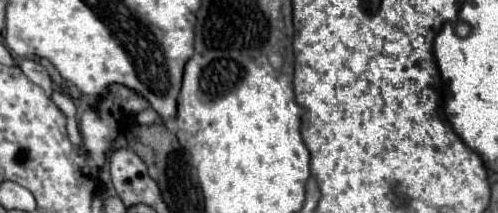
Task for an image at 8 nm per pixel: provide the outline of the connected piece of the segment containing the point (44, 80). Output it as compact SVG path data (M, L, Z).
M24 60L24 62L20 64L20 68L22 68L22 72L24 72L34 84L42 86L48 96L52 94L52 80L50 80L50 76L48 76L48 72L44 70L42 64L38 64L38 62L34 62L34 60Z

